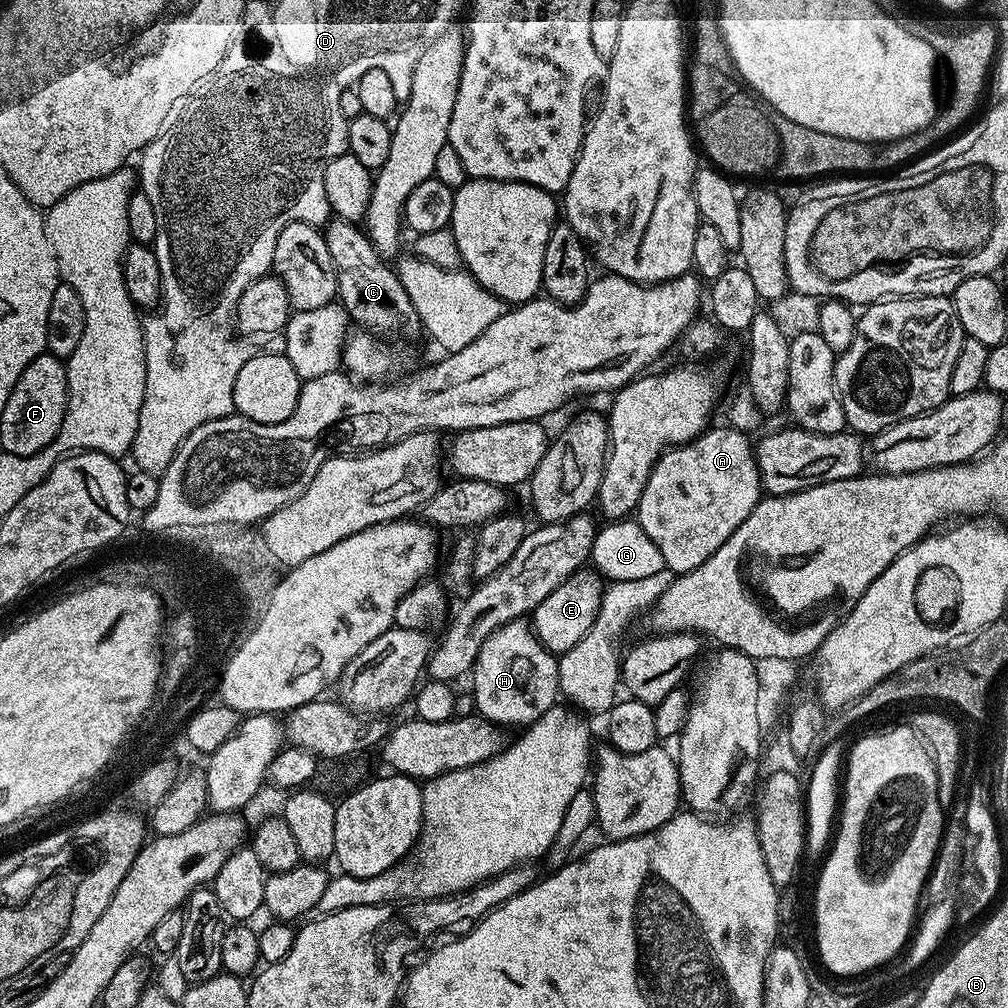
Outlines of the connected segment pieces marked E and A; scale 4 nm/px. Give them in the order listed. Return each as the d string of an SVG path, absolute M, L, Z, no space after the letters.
M579 570L564 582L552 594L548 594L541 604L531 612L530 623L536 637L553 654L562 654L570 650L570 646L578 646L582 638L593 626L602 602L606 584L600 572L596 570Z
M712 426L696 439L677 444L656 459L642 490L638 521L658 546L666 568L675 574L692 572L750 518L750 510L761 499L753 441L736 428Z

